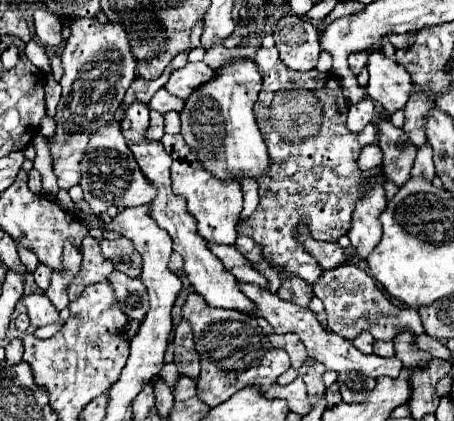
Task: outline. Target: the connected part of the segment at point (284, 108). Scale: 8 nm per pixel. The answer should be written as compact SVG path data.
M258 48L256 64L262 72L262 94L254 106L254 114L262 132L262 138L268 146L270 156L270 168L264 176L258 178L260 184L260 202L258 208L248 218L238 220L238 234L252 238L260 250L262 256L278 264L290 272L296 272L302 280L308 284L314 284L318 276L322 274L322 268L314 256L306 252L306 248L298 242L298 226L308 226L314 240L320 242L338 242L340 236L348 234L350 222L352 222L352 210L354 202L362 196L366 182L360 178L360 170L356 166L358 154L366 144L372 144L376 138L376 128L370 124L362 134L350 134L346 130L346 112L348 102L342 94L340 80L334 74L324 74L320 70L310 72L294 72L288 66L282 64L278 58L278 50L272 48Z

